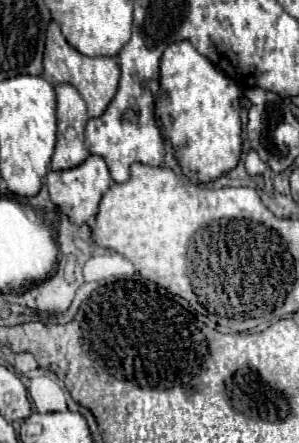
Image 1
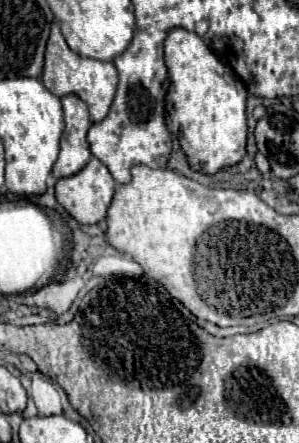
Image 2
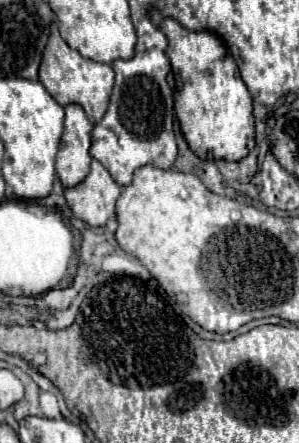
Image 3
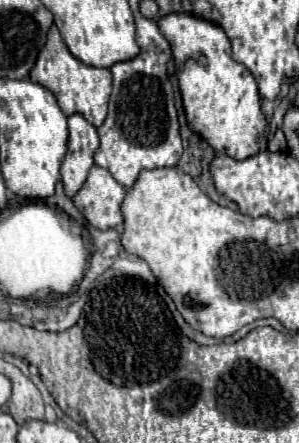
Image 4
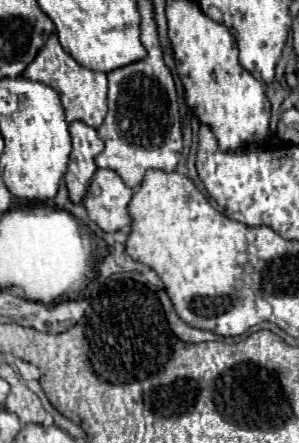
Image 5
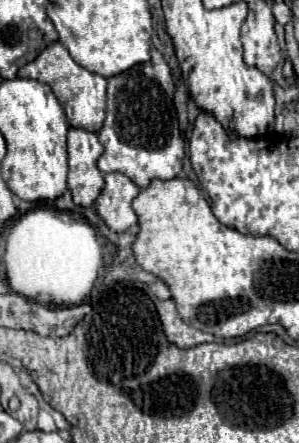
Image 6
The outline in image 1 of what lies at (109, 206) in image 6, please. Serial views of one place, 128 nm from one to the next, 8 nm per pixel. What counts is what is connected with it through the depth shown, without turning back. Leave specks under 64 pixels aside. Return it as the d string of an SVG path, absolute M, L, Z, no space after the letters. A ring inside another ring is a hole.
M88 156L80 166L70 168L70 170L60 170L60 172L48 172L48 190L50 190L50 200L58 206L62 214L70 218L74 224L84 224L92 220L98 214L98 204L106 190L110 188L110 172L106 162L100 156Z

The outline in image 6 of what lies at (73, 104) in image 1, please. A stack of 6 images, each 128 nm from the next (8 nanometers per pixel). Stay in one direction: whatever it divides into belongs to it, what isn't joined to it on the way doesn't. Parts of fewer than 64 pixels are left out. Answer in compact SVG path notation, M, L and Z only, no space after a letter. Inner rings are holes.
M70 128L68 132L68 188L74 196L74 204L92 206L104 188L104 176L96 162L104 148L94 132L82 128Z

